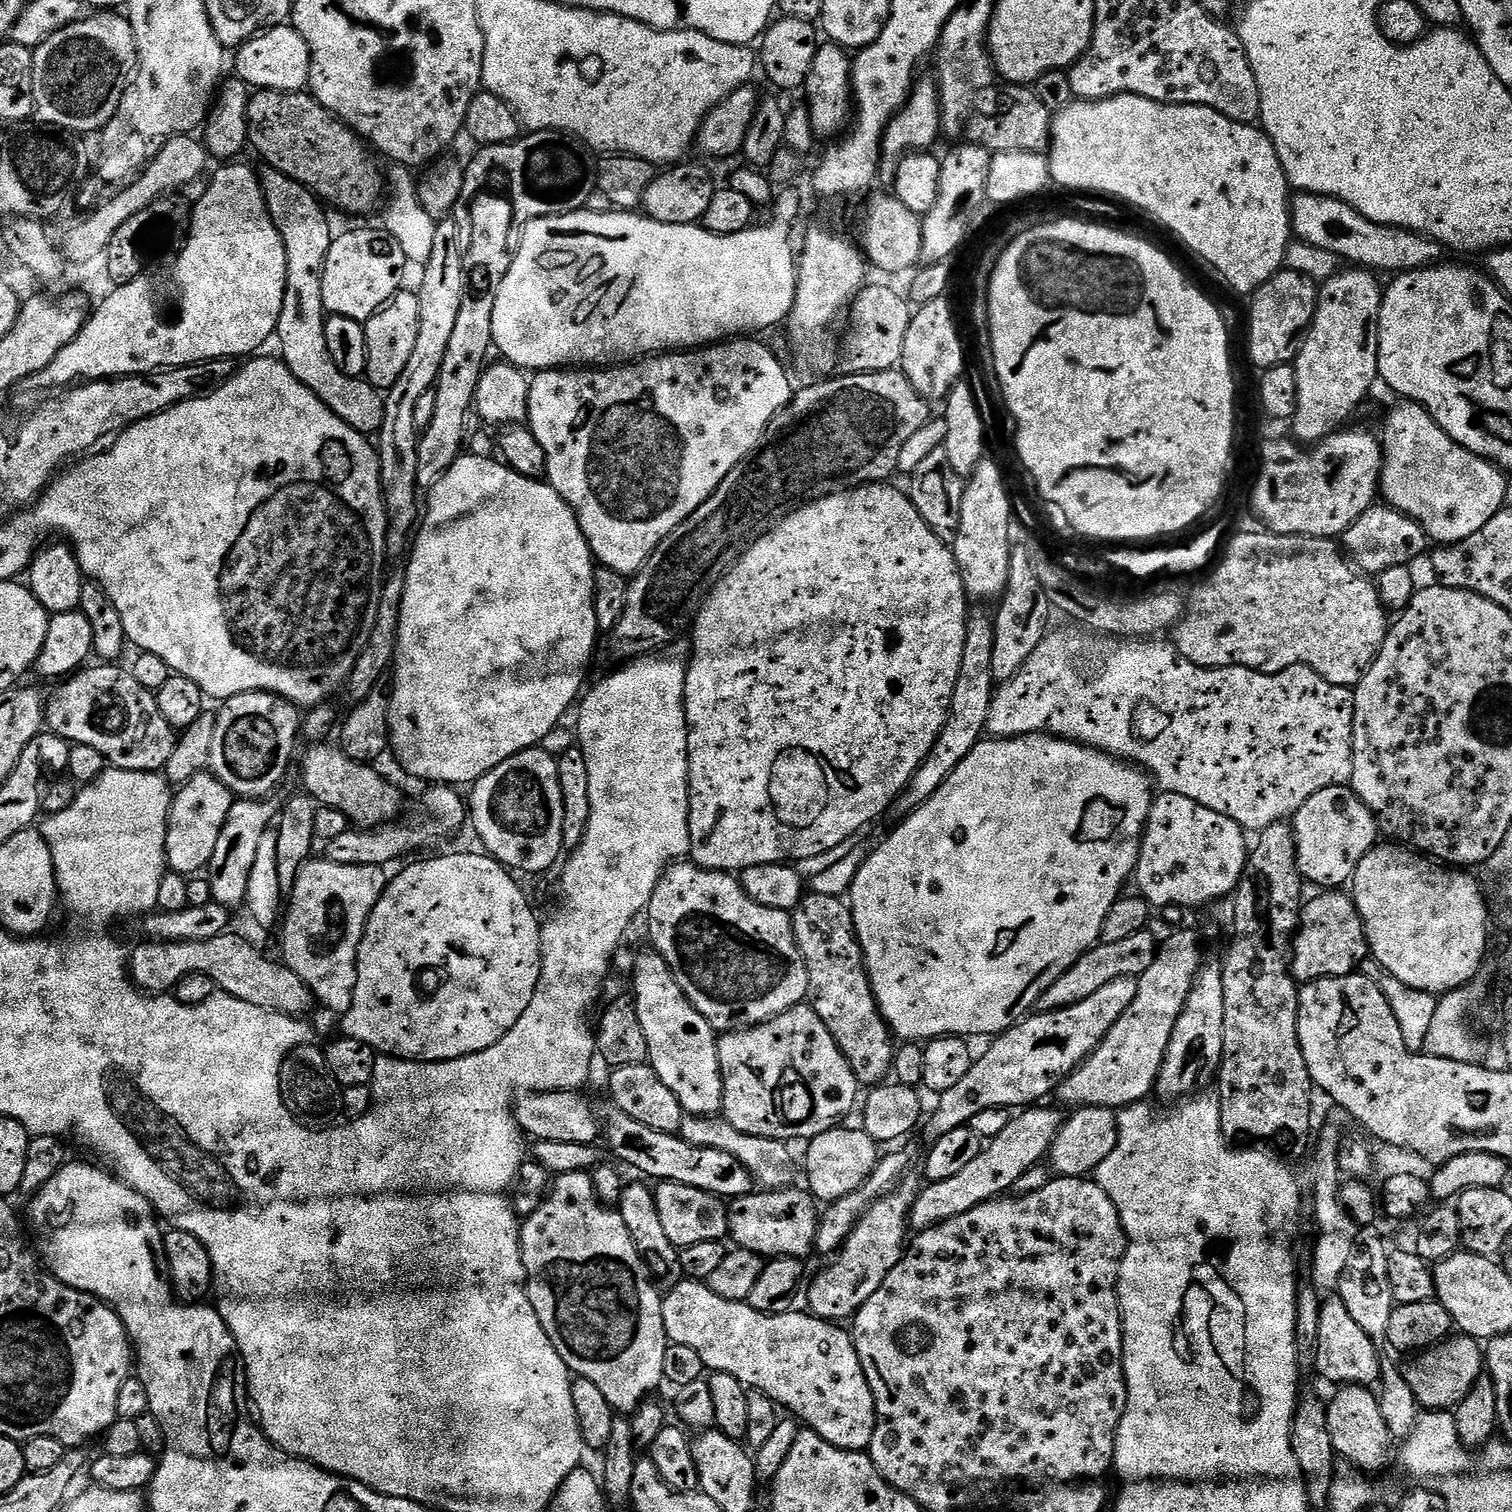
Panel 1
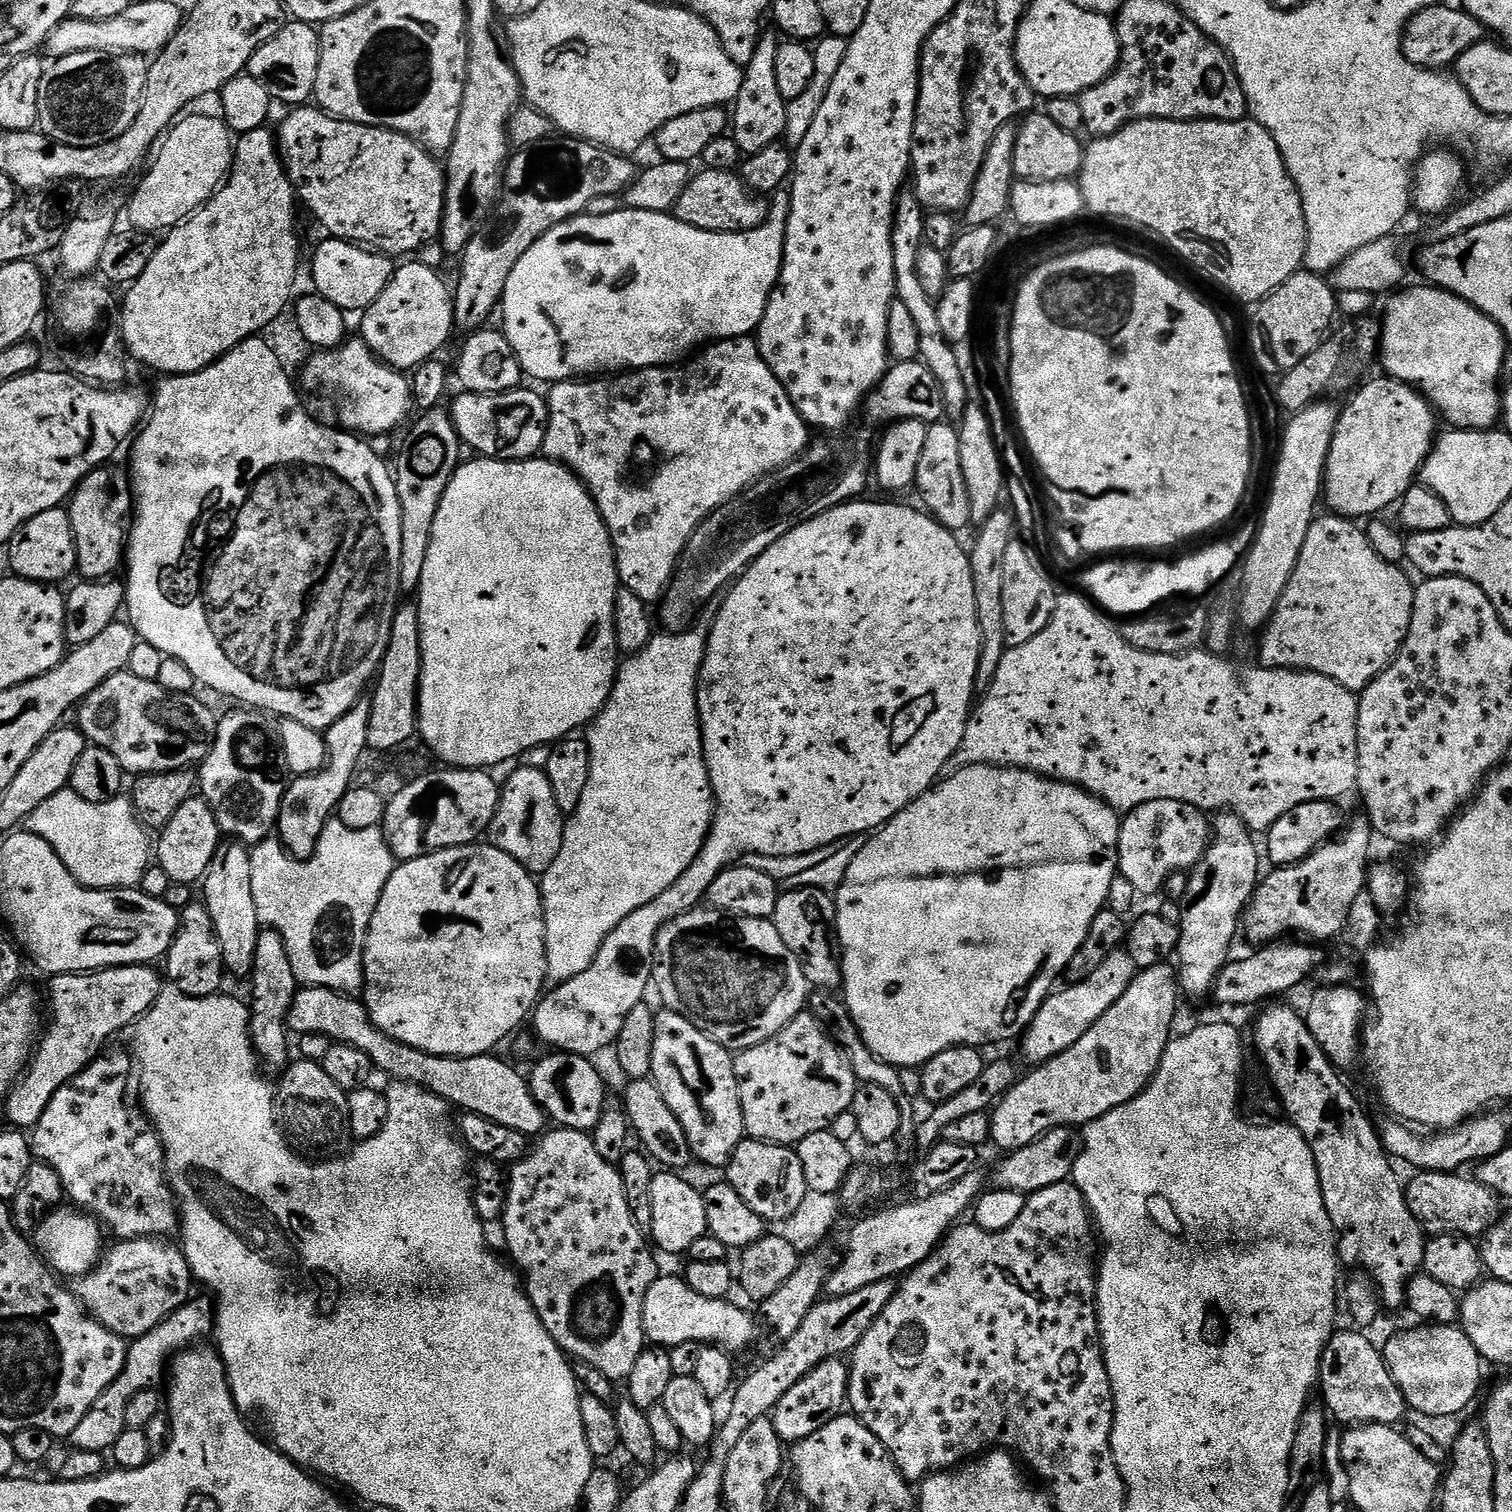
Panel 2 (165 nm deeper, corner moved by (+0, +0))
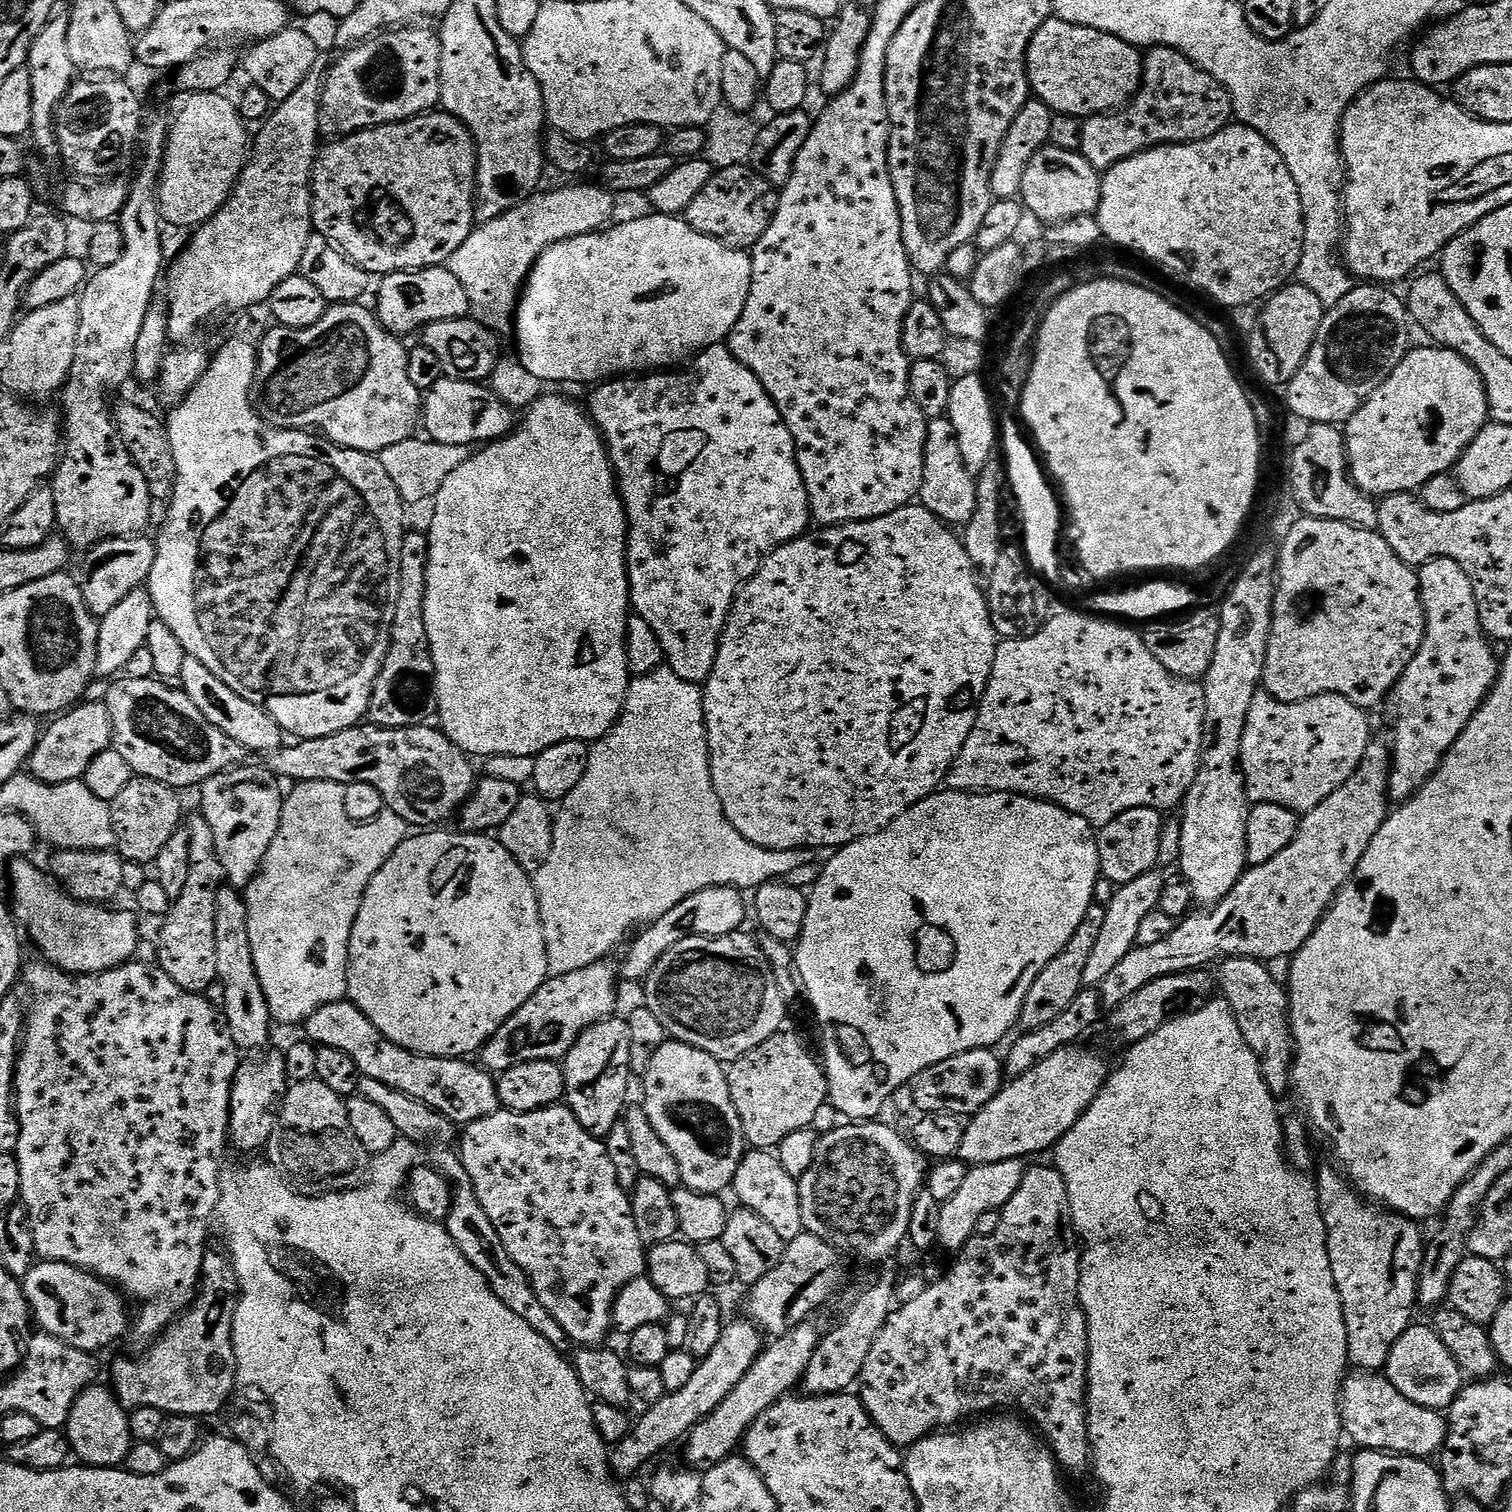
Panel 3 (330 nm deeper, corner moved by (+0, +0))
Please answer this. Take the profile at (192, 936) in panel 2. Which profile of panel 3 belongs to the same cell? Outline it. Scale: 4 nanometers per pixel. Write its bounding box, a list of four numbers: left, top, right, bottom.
[158,823,225,993]

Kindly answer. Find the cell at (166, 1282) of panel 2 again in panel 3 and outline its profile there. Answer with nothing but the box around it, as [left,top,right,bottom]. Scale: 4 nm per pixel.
[22,1260,130,1354]

